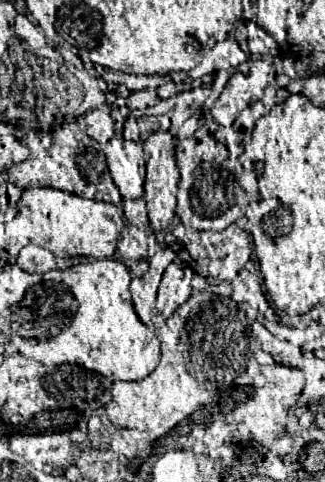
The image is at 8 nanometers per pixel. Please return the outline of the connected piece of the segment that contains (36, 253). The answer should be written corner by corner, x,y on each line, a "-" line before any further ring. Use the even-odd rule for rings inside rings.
28,243
20,249
16,265
28,273
44,273
44,271
54,269
54,257
50,251

